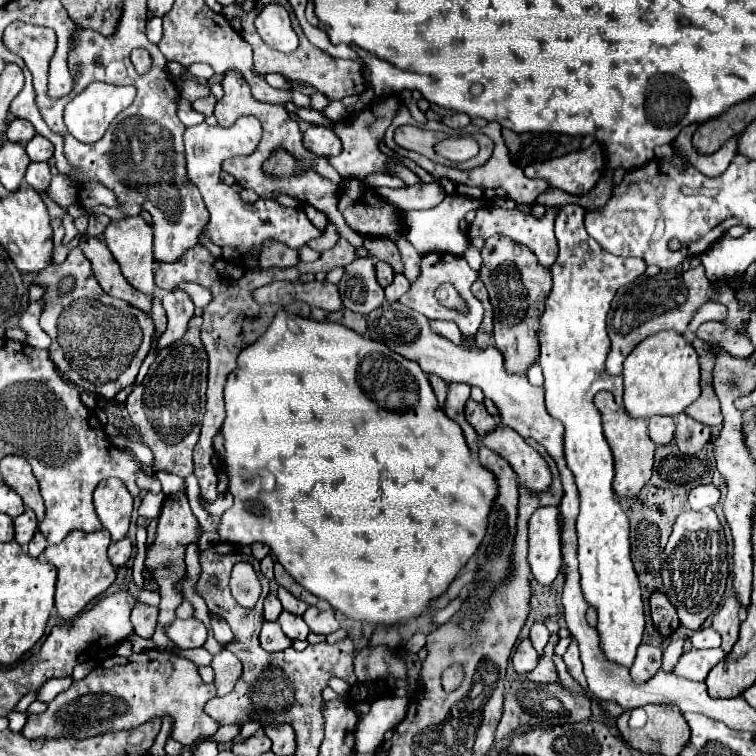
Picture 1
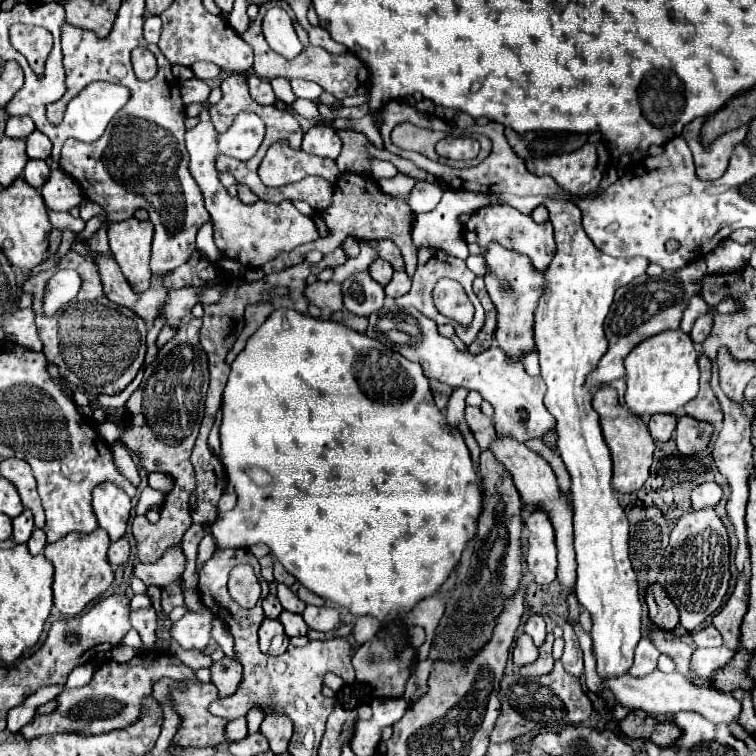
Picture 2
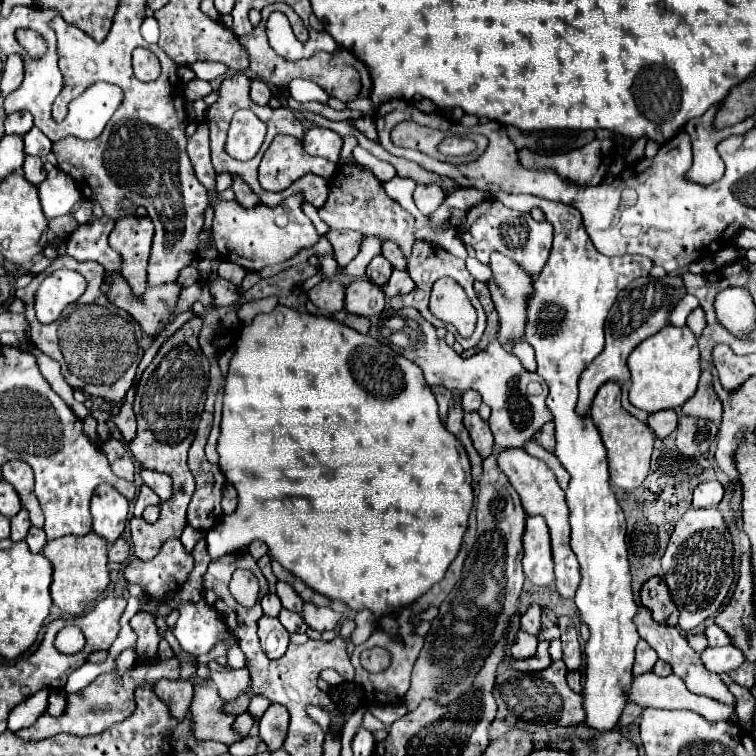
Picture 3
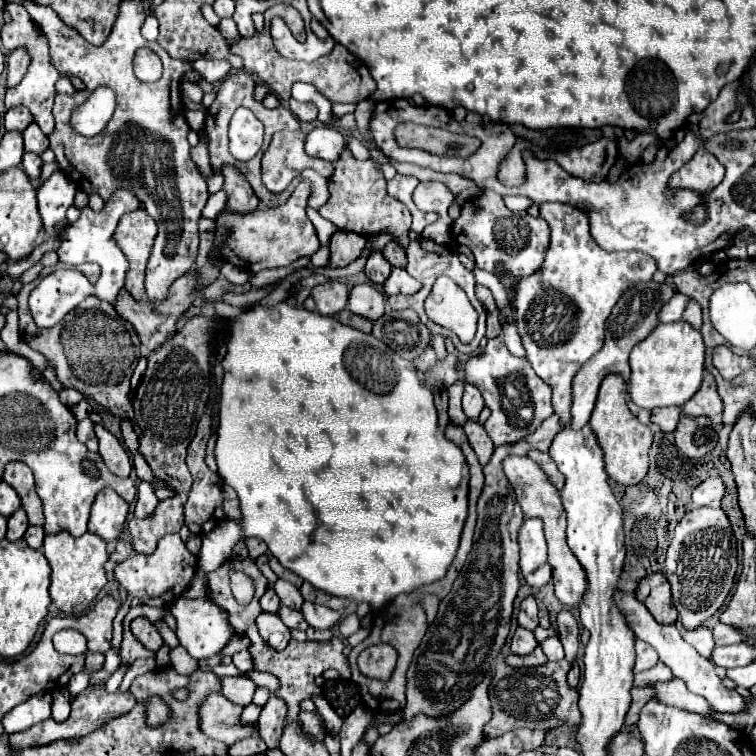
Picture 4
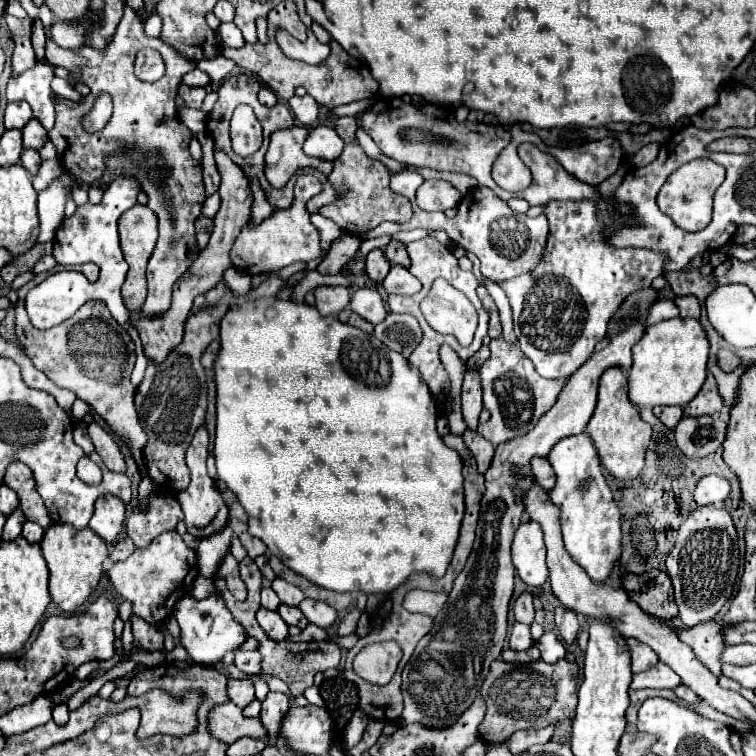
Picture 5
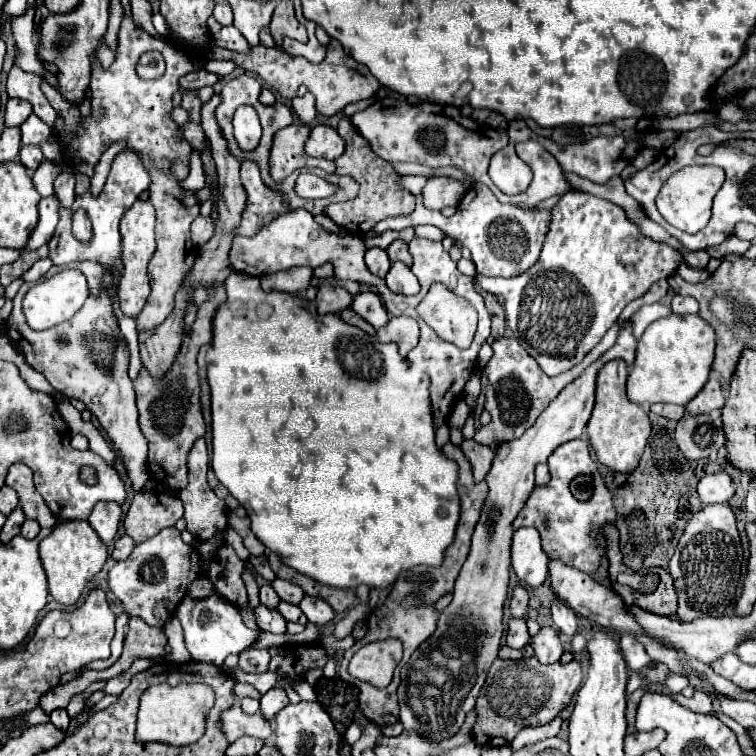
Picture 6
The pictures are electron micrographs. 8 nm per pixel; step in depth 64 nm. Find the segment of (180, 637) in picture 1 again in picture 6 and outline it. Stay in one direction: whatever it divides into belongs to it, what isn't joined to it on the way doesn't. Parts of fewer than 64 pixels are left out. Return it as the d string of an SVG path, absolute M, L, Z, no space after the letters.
M212 594L202 600L184 596L184 600L176 606L174 616L180 620L184 628L184 642L192 660L208 662L214 666L222 666L228 654L240 654L242 650L246 650L260 634L256 630L250 630L242 622L240 612L232 604L228 604L228 600L224 600L224 596L220 594Z

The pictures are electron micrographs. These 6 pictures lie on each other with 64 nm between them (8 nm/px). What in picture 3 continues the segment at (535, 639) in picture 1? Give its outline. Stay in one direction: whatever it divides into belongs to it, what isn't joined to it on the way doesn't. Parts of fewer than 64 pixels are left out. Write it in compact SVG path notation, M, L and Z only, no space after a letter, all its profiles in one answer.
M530 606L528 612L522 616L520 620L522 624L522 630L532 634L532 636L538 636L538 632L542 630L542 624L540 624L540 608L538 606Z

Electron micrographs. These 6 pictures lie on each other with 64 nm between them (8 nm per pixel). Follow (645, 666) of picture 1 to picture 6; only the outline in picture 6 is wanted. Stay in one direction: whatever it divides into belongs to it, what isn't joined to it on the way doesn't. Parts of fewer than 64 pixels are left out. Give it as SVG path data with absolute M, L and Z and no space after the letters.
M622 636L620 646L630 672L640 672L644 666L652 662L652 658L646 654L646 648L634 636Z

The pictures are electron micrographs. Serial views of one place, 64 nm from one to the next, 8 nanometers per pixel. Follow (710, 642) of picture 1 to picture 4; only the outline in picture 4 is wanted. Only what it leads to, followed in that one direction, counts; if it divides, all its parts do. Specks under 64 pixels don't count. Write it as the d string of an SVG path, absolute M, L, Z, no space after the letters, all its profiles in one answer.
M720 622L712 628L712 634L714 634L716 646L722 646L722 644L738 644L738 642L742 642L742 636L740 636L732 626L726 626L726 624L720 624Z

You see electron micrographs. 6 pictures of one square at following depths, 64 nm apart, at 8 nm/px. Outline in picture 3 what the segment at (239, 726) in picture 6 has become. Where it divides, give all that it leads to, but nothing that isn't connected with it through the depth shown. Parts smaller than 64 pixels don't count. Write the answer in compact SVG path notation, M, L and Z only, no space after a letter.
M214 684L194 686L194 698L190 702L190 720L192 720L192 736L198 742L214 740L230 746L232 742L240 740L232 730L234 716L226 716L222 712L224 700L218 696Z

